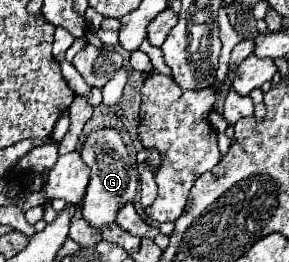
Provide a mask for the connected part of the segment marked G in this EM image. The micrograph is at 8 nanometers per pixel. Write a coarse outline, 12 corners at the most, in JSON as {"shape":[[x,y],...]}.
{"shape":[[90,131],[82,213],[100,229],[134,199],[138,171],[120,131]]}

